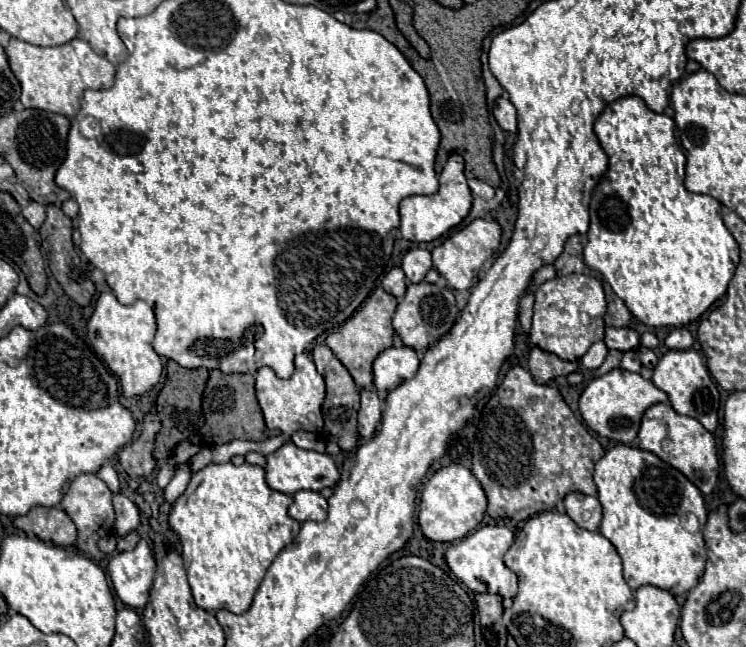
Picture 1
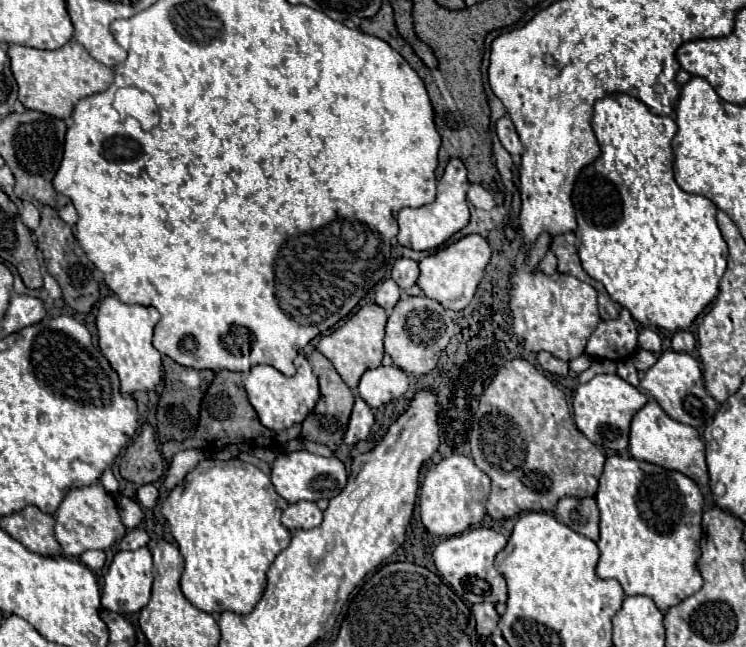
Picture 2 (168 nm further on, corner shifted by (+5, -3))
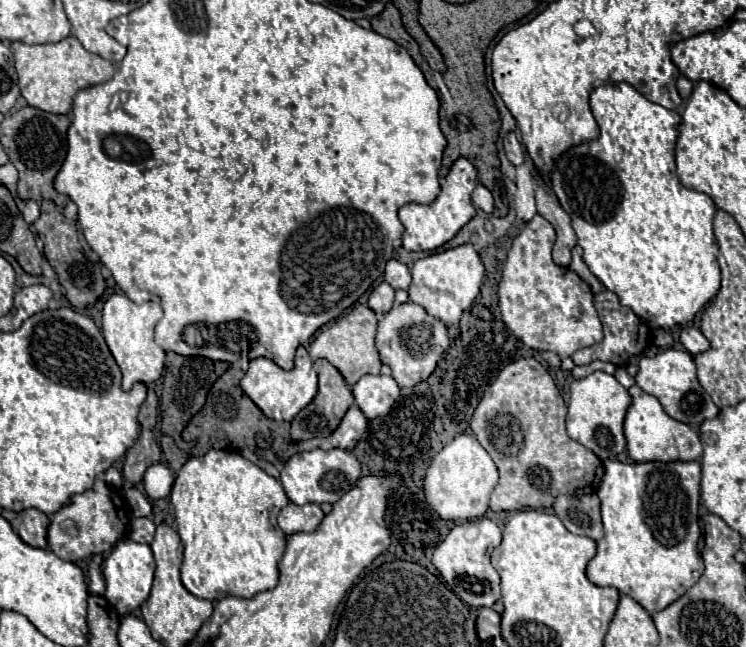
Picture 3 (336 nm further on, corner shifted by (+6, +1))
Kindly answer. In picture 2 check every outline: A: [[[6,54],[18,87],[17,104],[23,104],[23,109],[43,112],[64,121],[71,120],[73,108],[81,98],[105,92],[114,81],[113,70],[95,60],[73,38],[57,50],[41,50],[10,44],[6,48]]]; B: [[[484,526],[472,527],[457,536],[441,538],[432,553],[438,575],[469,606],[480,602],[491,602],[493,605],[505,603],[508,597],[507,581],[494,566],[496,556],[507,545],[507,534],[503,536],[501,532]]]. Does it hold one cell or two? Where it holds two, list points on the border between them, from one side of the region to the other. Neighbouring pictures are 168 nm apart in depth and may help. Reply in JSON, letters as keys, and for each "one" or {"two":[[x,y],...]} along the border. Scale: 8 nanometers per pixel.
{"A":"one","B":"one"}

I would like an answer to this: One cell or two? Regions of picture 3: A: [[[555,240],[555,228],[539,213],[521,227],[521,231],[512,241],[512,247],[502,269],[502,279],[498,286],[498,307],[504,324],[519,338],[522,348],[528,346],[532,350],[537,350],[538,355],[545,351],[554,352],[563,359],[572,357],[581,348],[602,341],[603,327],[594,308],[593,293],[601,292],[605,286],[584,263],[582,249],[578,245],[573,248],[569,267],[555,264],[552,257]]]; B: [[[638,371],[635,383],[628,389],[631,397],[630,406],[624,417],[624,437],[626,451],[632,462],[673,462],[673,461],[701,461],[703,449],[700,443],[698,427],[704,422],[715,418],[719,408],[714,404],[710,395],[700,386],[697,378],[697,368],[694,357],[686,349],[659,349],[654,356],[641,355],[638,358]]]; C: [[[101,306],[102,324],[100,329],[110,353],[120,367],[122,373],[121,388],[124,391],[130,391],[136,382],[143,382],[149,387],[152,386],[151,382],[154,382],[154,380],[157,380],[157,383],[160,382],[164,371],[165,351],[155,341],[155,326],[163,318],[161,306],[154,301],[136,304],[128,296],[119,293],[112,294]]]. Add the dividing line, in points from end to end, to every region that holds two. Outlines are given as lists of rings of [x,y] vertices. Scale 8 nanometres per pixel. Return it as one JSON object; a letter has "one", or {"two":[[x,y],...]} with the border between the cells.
{"A":{"two":[[568,269],[572,270],[589,287],[592,293]]},"B":{"two":[[635,384],[653,395],[673,419],[686,423],[697,430]]},"C":"one"}

